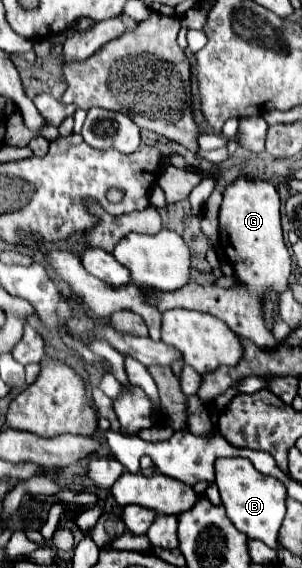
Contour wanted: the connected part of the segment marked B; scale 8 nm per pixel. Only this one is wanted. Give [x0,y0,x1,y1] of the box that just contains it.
[215,457,285,549]

